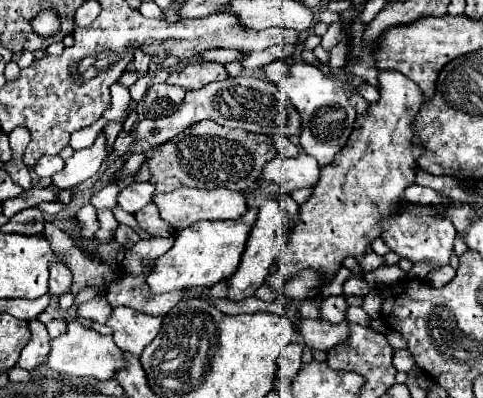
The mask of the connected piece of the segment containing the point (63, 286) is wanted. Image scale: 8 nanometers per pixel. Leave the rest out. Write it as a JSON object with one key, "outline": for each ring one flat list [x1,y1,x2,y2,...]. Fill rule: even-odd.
{"outline":[[51,263,49,271,49,291,55,295,67,293,71,287,71,271,63,263]]}

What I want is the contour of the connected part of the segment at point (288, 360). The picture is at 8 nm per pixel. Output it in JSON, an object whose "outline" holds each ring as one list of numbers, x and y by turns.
{"outline":[[291,343,285,347,285,351,281,353,281,357,277,359,277,375,279,377,287,377,293,379,299,373,301,367,301,351,303,347,299,343]]}

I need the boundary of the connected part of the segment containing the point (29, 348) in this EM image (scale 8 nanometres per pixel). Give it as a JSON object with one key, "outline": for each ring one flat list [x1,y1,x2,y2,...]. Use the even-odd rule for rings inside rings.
{"outline":[[31,319,29,321,31,325,31,341,29,345,25,345,21,357,19,357,19,367,25,369,25,371,35,371,39,365,43,365,47,361,47,355,51,351,51,345,49,345,49,335,47,335,47,329,41,321,37,319]]}

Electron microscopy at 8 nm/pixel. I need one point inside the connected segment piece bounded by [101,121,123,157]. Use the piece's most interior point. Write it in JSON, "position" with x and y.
{"position":[112,128]}

